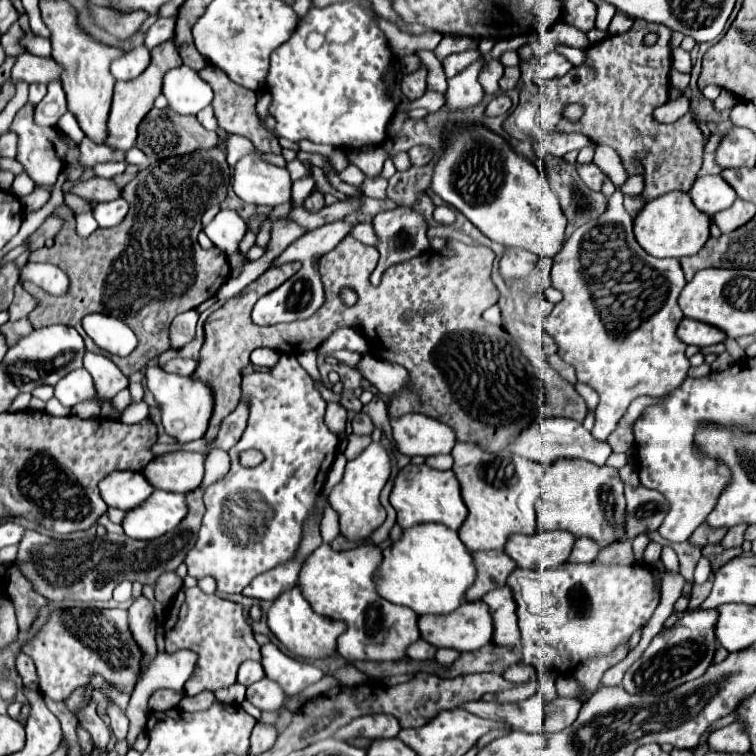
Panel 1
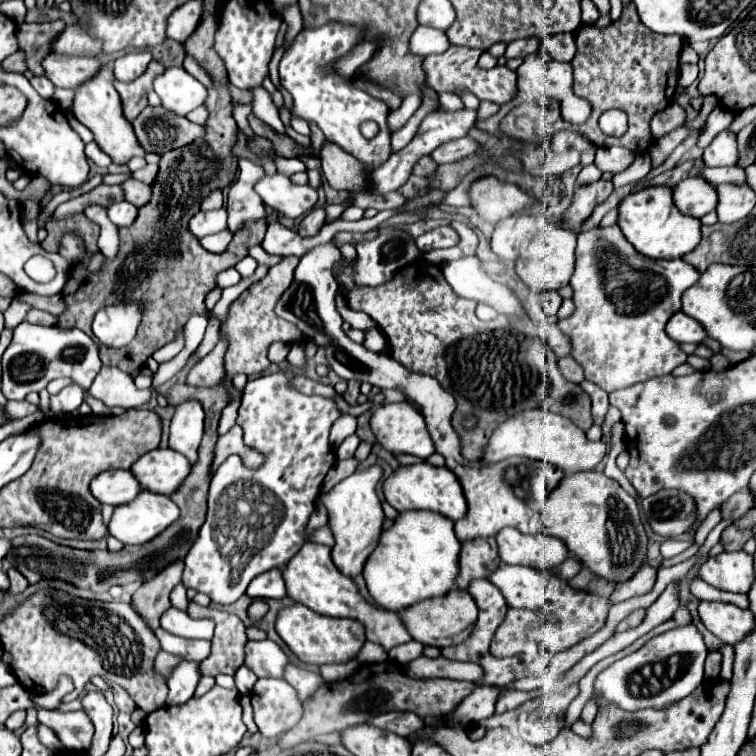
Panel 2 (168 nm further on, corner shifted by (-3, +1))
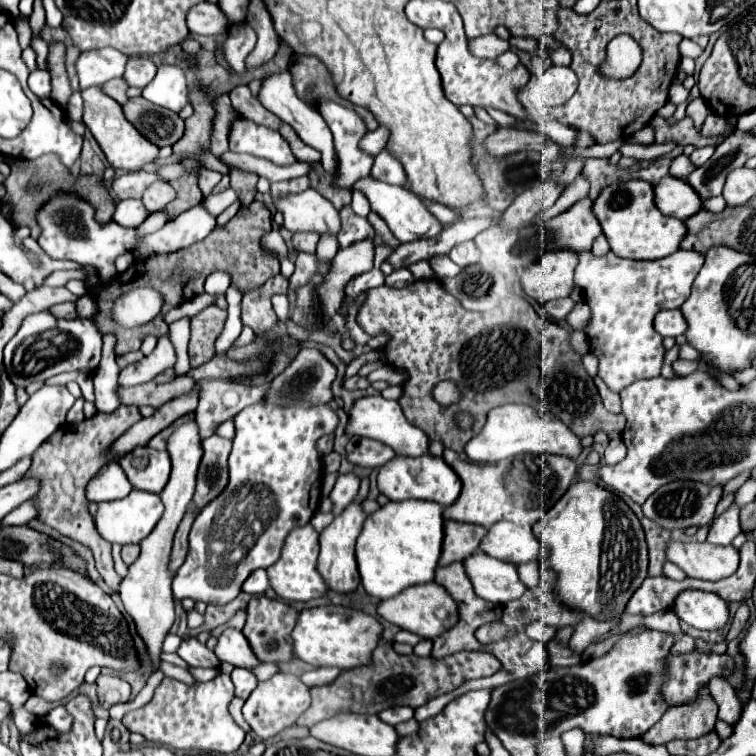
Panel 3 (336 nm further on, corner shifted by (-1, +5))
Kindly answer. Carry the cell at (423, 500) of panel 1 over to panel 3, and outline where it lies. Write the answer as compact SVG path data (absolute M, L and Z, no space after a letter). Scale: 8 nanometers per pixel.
M426 453L424 457L394 457L384 467L380 467L378 473L378 489L384 493L390 501L404 501L404 499L424 499L424 501L436 501L444 507L452 505L462 491L460 477L444 463L444 459L432 457Z

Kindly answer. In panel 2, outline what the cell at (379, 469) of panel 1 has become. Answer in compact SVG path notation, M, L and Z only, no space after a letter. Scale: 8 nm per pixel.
M378 465L362 473L356 471L354 475L340 481L330 493L326 493L326 497L322 497L322 503L326 503L326 511L328 511L328 527L334 535L332 561L338 569L344 571L346 577L352 579L362 573L366 557L374 551L378 537L382 533L384 511L376 495L376 483L380 477L382 477L382 469Z

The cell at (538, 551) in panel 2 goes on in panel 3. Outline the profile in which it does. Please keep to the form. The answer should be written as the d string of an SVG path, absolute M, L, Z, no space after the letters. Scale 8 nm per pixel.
M542 518L534 524L533 533L510 521L500 521L492 529L488 529L488 535L484 537L484 543L480 547L486 555L514 565L539 561L544 557L544 547L540 545L538 537L542 531L540 521Z

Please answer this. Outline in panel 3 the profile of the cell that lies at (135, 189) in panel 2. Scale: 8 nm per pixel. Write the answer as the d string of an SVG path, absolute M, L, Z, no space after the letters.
M156 181L156 183L152 183L152 185L144 191L144 195L142 195L142 203L144 203L144 207L146 207L150 213L166 207L166 203L172 201L172 199L174 199L174 191L172 191L172 187L170 187L166 181Z

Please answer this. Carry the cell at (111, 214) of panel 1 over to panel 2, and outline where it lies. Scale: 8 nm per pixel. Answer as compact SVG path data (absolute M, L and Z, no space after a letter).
M128 201L112 203L112 205L108 207L108 217L110 217L110 221L112 221L114 225L118 225L118 227L128 227L130 223L134 223L136 215L138 215L138 209L136 209L132 203L128 203Z

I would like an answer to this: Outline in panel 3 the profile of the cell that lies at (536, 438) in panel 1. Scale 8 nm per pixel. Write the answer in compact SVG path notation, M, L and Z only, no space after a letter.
M512 403L512 405L502 405L502 407L492 409L488 413L488 421L484 429L476 437L470 439L464 451L468 459L476 463L496 463L496 461L522 455L522 453L552 453L552 455L578 459L578 455L582 453L582 441L560 419L544 417L532 405Z

